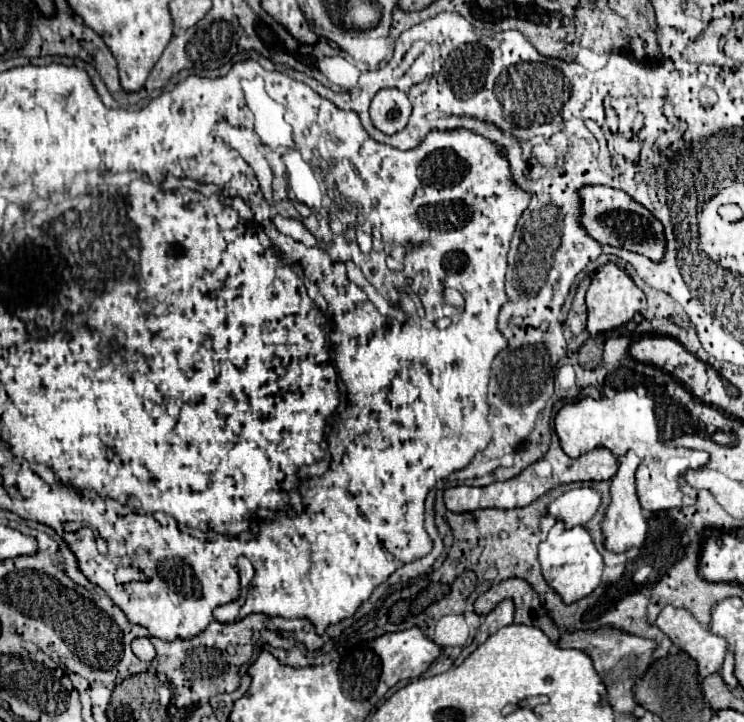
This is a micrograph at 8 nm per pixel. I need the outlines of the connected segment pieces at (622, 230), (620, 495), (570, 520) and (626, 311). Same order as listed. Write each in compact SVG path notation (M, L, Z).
M594 185L594 187L584 187L580 189L580 197L584 203L584 213L582 213L582 225L586 231L600 243L620 247L640 253L652 261L662 261L664 251L666 251L666 237L664 237L664 227L662 223L640 203L636 203L630 195L624 191L604 187L604 185Z
M629 450L618 461L620 461L620 467L616 471L618 475L612 477L612 487L610 487L612 503L608 505L606 519L602 523L602 531L606 535L604 545L608 549L612 549L614 553L628 551L632 547L640 547L646 541L646 535L648 535L648 521L642 515L642 507L640 507L640 501L638 501L638 495L636 495L636 477L634 477L634 473L640 465L640 457L633 450Z
M578 487L562 493L548 507L548 515L566 523L566 527L586 525L598 511L602 497L592 487Z
M608 261L592 277L592 285L586 293L586 305L588 305L588 331L590 331L590 335L596 335L602 331L618 329L620 325L628 323L636 313L642 313L646 309L646 297L634 285L634 281L628 277L628 273L624 269L620 269L612 261Z

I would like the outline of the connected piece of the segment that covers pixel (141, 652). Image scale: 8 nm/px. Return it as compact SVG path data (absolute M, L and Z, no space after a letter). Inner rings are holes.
M134 639L132 641L132 651L142 661L152 661L154 659L154 647L150 645L148 639Z

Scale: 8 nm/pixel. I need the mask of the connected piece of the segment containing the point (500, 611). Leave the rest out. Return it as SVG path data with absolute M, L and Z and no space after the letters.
M504 599L494 611L490 611L484 617L484 623L480 625L478 633L476 633L476 643L484 643L494 631L498 631L500 627L506 627L514 621L514 601L512 599Z

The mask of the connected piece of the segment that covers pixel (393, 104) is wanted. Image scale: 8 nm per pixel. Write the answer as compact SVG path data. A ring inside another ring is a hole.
M386 87L376 93L370 105L370 117L374 125L386 135L398 133L406 127L412 113L412 103L408 95L396 87Z

